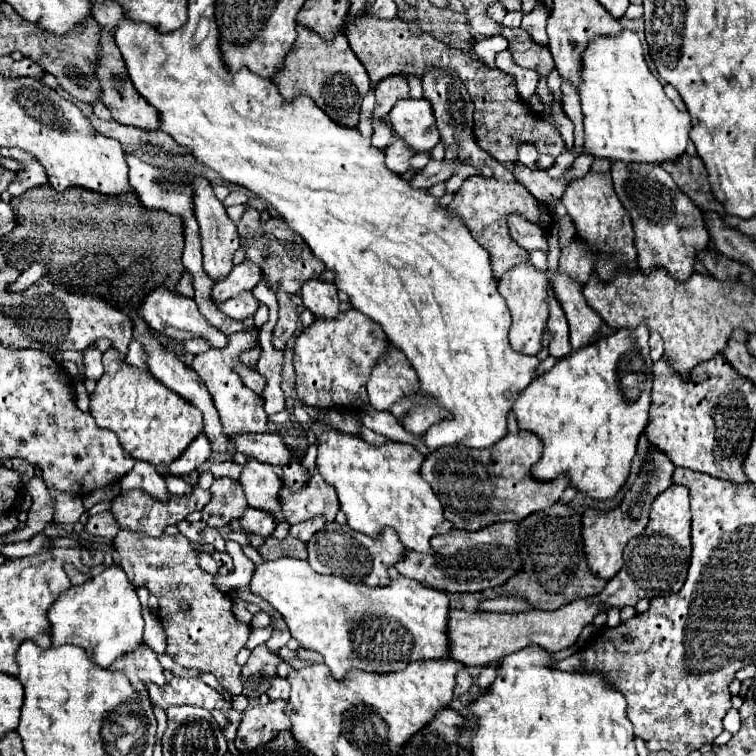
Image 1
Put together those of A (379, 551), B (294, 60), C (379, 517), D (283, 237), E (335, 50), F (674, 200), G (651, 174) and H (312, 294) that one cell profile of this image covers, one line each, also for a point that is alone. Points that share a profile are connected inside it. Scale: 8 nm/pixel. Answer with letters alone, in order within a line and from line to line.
A
B E
C
D
F G
H

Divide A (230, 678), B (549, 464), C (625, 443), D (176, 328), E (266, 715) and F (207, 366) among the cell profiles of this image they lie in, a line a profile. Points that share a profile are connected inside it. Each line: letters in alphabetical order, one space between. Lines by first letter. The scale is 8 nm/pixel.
A
B C
D
E
F

